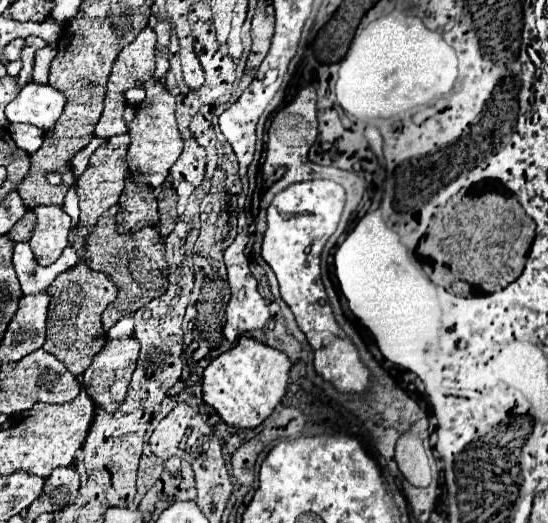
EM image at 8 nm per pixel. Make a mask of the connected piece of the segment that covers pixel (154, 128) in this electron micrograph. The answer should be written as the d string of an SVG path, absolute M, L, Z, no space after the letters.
M154 78L144 84L146 98L142 104L136 106L136 118L128 124L128 134L132 138L130 150L128 150L128 168L134 182L144 182L148 188L158 190L162 182L168 176L170 166L178 160L182 152L182 138L176 128L176 102L174 96L170 96L162 82L156 82Z

